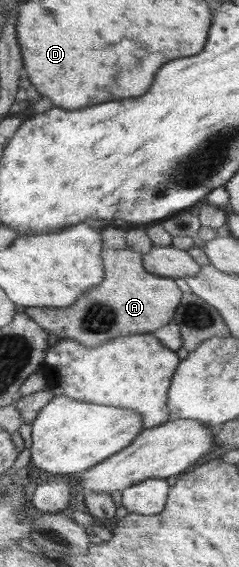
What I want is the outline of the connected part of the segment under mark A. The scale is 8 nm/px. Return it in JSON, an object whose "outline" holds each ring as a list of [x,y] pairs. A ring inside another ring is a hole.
{"outline":[[[105,247],[103,251],[104,267],[107,269],[107,281],[91,289],[87,295],[79,297],[75,305],[67,308],[35,308],[29,307],[25,313],[35,322],[44,327],[50,334],[54,333],[59,339],[75,339],[87,347],[99,347],[109,339],[123,337],[123,335],[153,334],[153,331],[174,322],[177,309],[182,304],[184,293],[179,289],[173,278],[158,277],[149,273],[143,265],[143,256],[137,251],[127,249],[113,249]]]}

